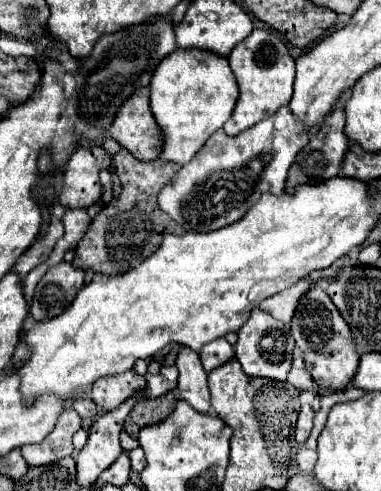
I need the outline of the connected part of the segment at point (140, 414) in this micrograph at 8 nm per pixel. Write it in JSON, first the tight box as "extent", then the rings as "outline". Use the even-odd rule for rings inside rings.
{"extent":[124,392,176,438],"outline":[[[168,392],[168,394],[160,396],[160,398],[140,400],[140,402],[132,408],[132,412],[128,414],[126,424],[124,424],[124,430],[126,430],[132,438],[138,438],[140,428],[150,426],[150,424],[156,424],[156,422],[162,422],[162,420],[174,410],[174,404],[176,404],[174,392]]]}

